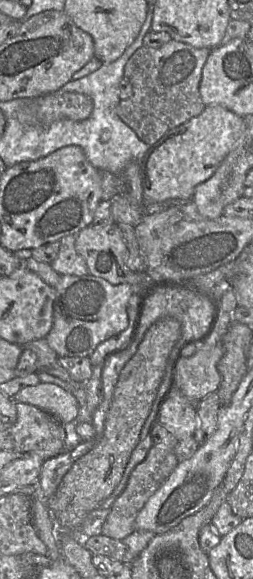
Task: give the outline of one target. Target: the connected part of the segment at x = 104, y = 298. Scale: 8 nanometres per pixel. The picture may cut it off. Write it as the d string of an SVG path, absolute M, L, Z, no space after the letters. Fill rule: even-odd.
M91 274L61 275L54 288L53 326L45 339L58 356L89 357L101 342L128 326L128 301L136 291L132 285L113 285Z

